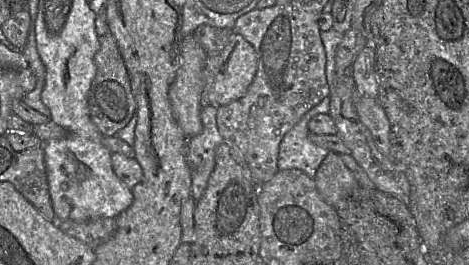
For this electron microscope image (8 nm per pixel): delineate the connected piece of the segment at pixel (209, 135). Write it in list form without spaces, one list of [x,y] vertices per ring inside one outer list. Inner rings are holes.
[[[208,104],[202,107],[200,118],[203,130],[199,135],[187,137],[186,161],[190,169],[191,194],[199,200],[208,184],[215,166],[215,150],[223,143],[217,126],[218,106]]]

